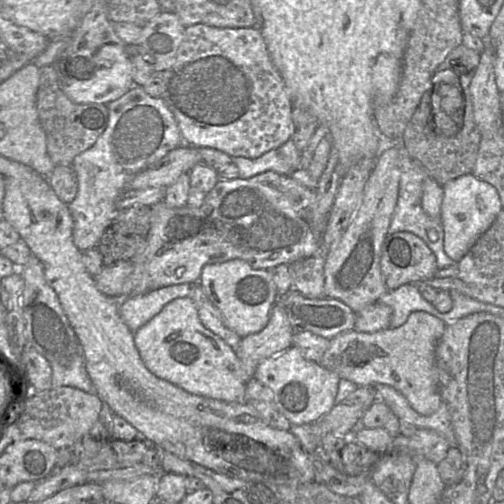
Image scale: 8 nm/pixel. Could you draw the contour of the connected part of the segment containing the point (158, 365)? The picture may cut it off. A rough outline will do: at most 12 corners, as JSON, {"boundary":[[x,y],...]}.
{"boundary":[[174,299],[134,333],[154,375],[245,403],[236,350]]}

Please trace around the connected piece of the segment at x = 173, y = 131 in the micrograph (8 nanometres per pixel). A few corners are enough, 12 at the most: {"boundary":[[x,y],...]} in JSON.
{"boundary":[[134,85],[71,164],[73,242],[97,246],[129,181],[184,143]]}

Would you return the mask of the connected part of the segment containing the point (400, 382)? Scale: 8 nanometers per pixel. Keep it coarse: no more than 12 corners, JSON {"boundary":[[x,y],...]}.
{"boundary":[[446,324],[330,339],[319,364],[359,386],[385,384],[420,415],[444,403],[436,346]]}

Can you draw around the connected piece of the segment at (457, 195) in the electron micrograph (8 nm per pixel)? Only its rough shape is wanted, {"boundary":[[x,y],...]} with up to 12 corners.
{"boundary":[[472,174],[445,183],[444,250],[458,263],[503,208]]}

